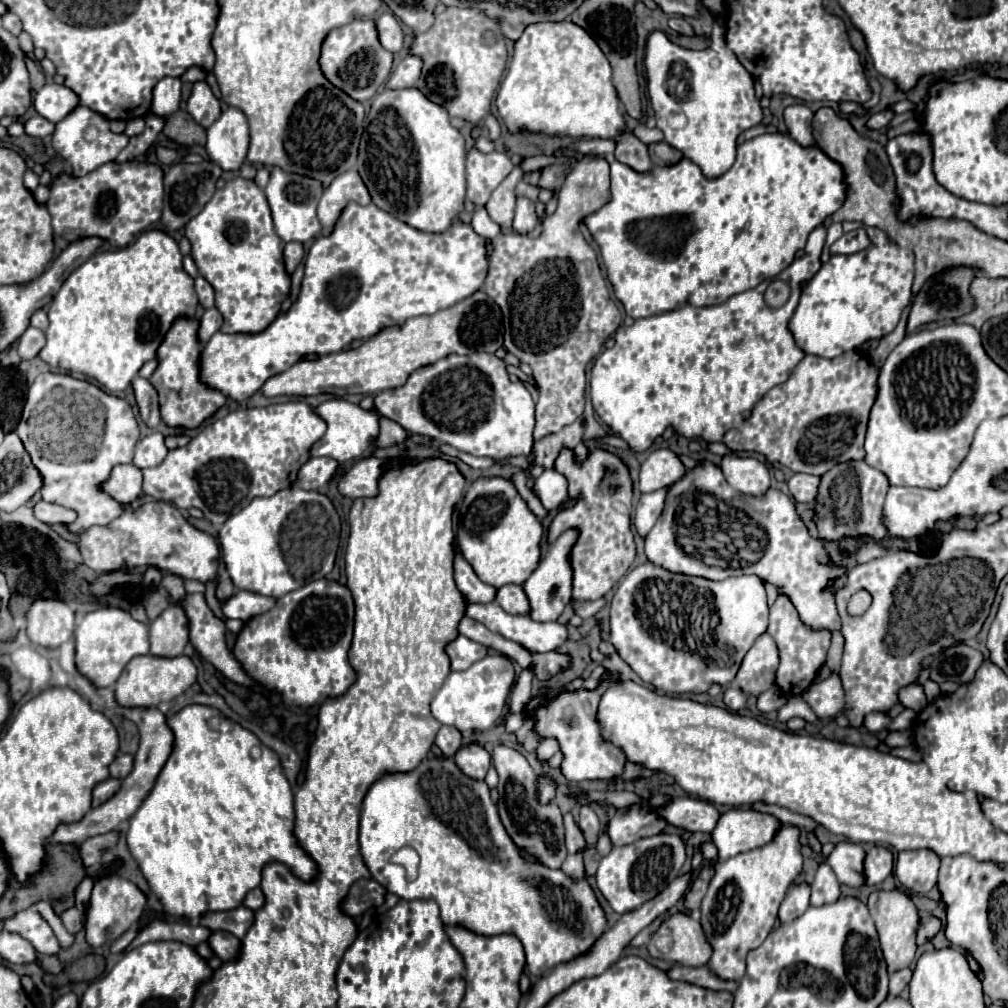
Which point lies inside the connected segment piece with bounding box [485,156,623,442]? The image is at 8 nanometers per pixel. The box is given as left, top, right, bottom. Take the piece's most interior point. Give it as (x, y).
(539, 284)

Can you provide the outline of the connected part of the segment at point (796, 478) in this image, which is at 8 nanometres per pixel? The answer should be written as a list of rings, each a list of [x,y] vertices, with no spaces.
[[[793,474],[787,480],[787,486],[797,502],[813,502],[819,492],[819,482],[821,480],[811,474]]]

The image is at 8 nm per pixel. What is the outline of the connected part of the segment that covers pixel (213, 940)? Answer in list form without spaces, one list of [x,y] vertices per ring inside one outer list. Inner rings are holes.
[[[223,930],[211,932],[211,936],[209,936],[207,942],[209,942],[211,950],[213,950],[223,962],[233,960],[233,958],[237,956],[239,944],[241,944],[241,940],[239,940],[237,936],[233,936],[233,934],[229,934],[229,932],[223,932]]]

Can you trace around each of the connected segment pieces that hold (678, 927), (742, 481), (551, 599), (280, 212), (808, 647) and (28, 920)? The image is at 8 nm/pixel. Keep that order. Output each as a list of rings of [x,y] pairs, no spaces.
[[[687,914],[669,916],[653,934],[647,948],[653,958],[667,958],[673,964],[691,968],[707,966],[713,954],[699,918]]]
[[[727,454],[721,460],[721,470],[727,482],[743,494],[761,496],[769,488],[769,470],[753,456],[737,456]]]
[[[569,530],[569,534],[563,534],[549,550],[549,556],[539,564],[539,568],[527,578],[523,584],[525,594],[531,604],[529,616],[535,622],[549,622],[557,620],[563,612],[563,608],[571,602],[571,576],[573,572],[569,570],[569,546],[573,546],[573,538],[577,538],[577,530]]]
[[[281,168],[271,170],[271,180],[265,188],[269,208],[273,214],[275,232],[285,242],[309,242],[321,232],[321,222],[317,218],[317,202],[323,194],[323,184],[315,178],[283,172]]]
[[[779,596],[777,602],[771,606],[767,632],[773,636],[779,652],[781,652],[781,664],[779,664],[779,670],[777,670],[777,686],[787,696],[799,696],[799,694],[803,694],[813,684],[819,668],[825,664],[831,632],[827,632],[827,630],[821,630],[821,632],[809,630],[797,618],[797,610],[793,610],[793,604],[785,596]]]
[[[33,908],[21,910],[15,916],[7,918],[3,926],[5,926],[5,930],[15,932],[15,934],[23,936],[25,940],[29,940],[39,954],[51,954],[51,956],[59,954],[59,942],[57,942],[53,930]]]

